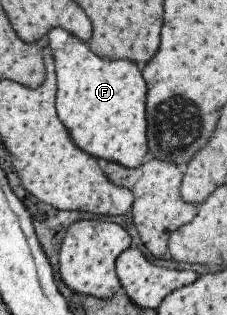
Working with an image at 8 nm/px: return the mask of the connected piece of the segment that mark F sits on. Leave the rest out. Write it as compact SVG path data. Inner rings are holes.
M55 27L47 33L48 51L54 60L56 78L56 93L54 107L59 122L65 127L73 144L96 158L101 163L111 161L125 168L133 170L143 162L143 155L147 154L147 139L145 132L145 82L135 64L125 60L109 60L99 58L91 52L88 44L71 38L63 29Z

